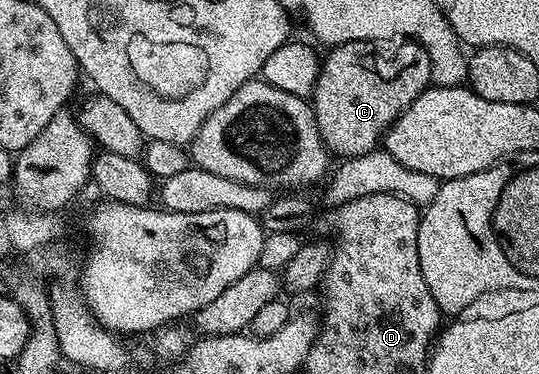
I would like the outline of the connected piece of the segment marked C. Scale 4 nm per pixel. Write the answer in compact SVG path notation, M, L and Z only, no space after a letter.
M409 38L350 42L330 47L326 53L309 101L315 107L321 140L340 159L376 149L401 112L432 85L429 56L423 45Z

